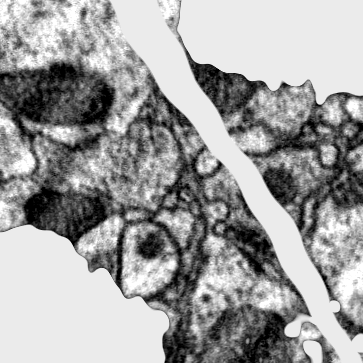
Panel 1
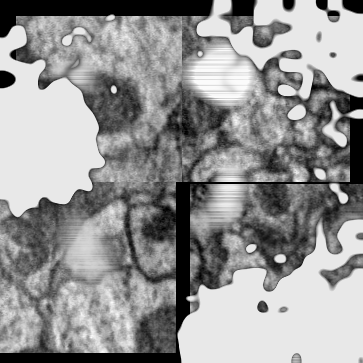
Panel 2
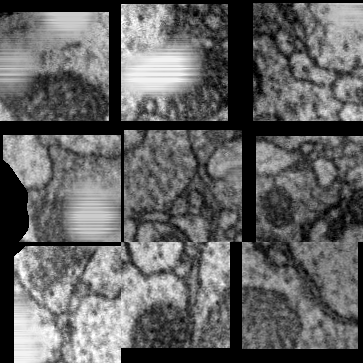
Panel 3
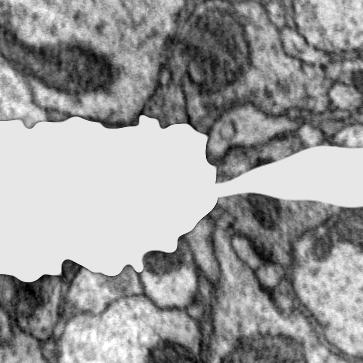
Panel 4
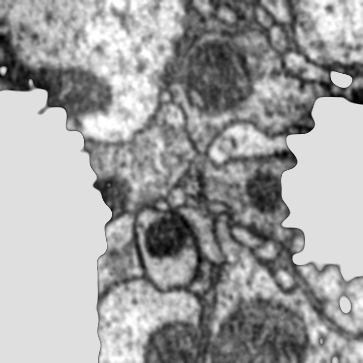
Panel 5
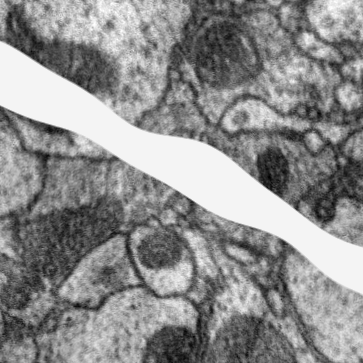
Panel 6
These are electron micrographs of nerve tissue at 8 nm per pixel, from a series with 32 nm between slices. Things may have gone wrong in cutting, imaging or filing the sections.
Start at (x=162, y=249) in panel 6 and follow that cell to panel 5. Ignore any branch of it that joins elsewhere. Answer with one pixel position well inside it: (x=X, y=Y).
(x=169, y=252)

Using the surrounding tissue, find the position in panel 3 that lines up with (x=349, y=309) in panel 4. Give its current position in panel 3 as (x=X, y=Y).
(x=344, y=270)

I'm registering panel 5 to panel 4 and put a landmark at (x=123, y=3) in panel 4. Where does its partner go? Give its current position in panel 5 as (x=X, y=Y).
(x=123, y=24)

